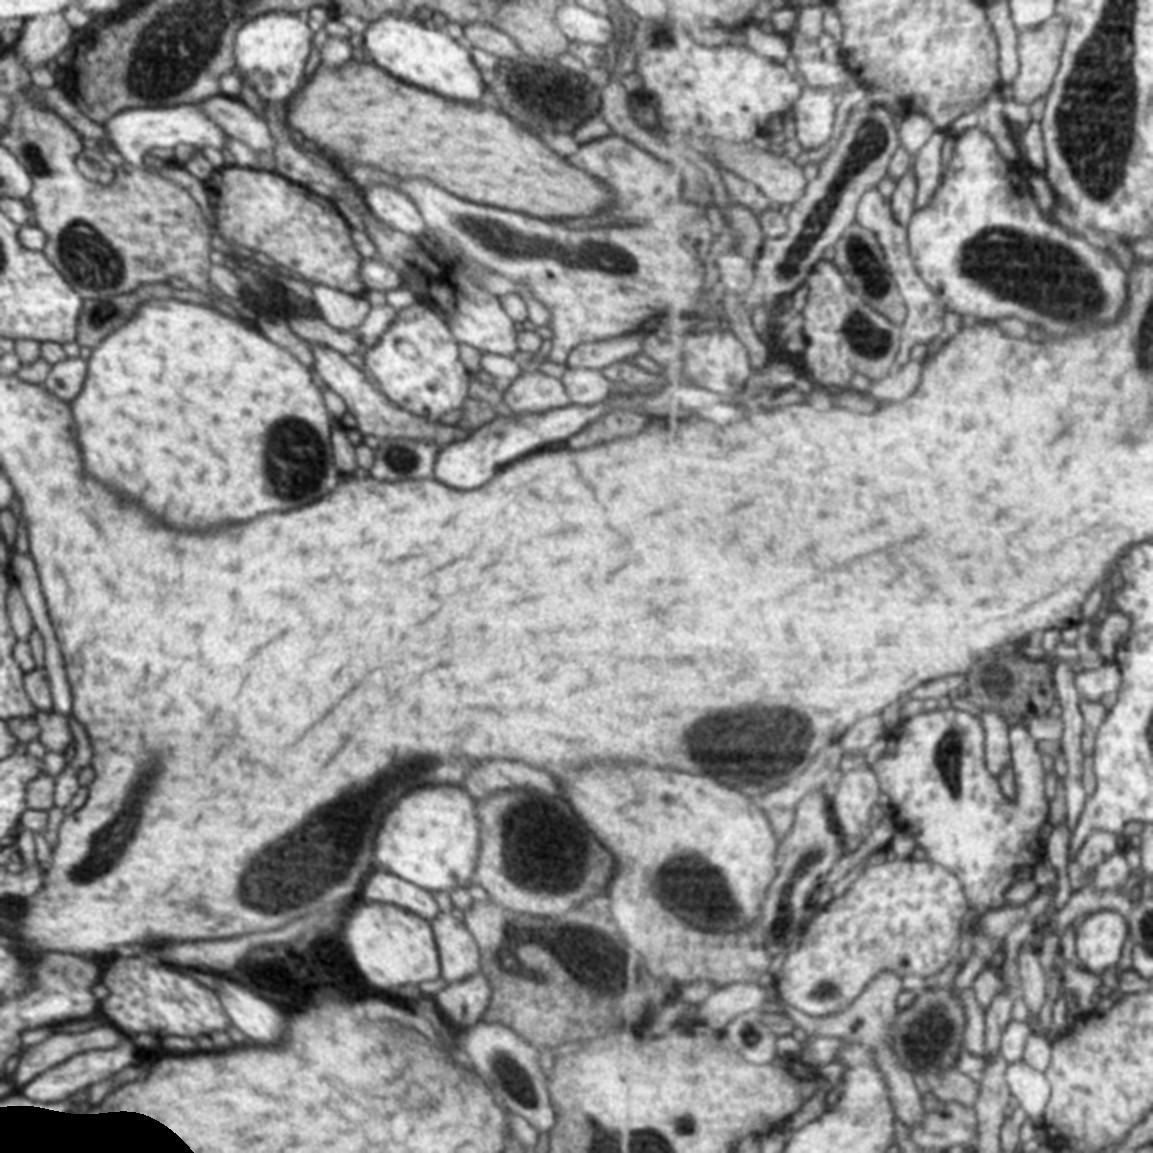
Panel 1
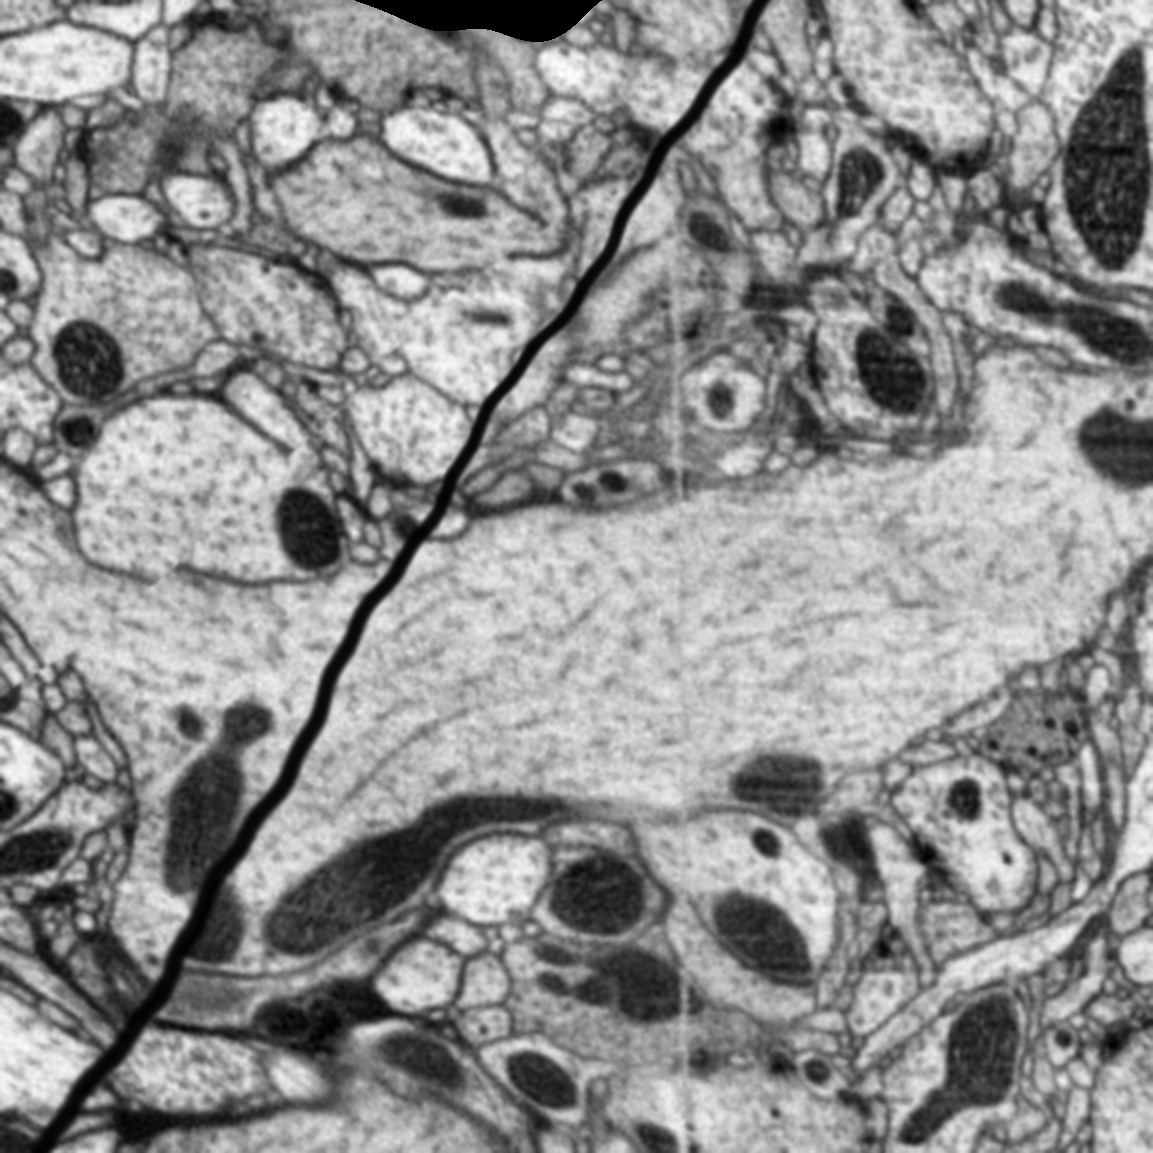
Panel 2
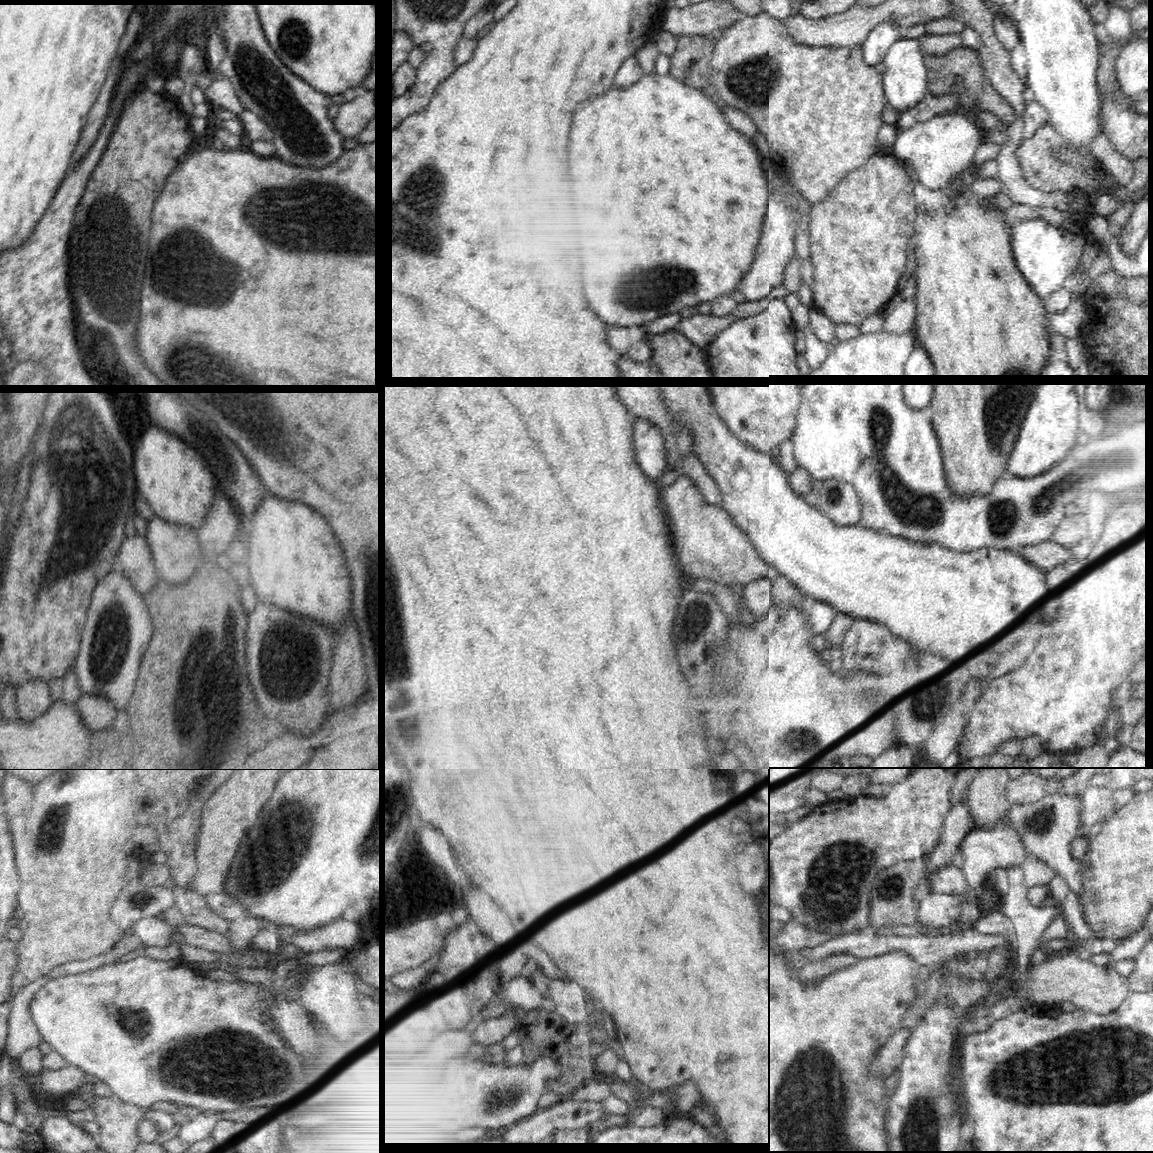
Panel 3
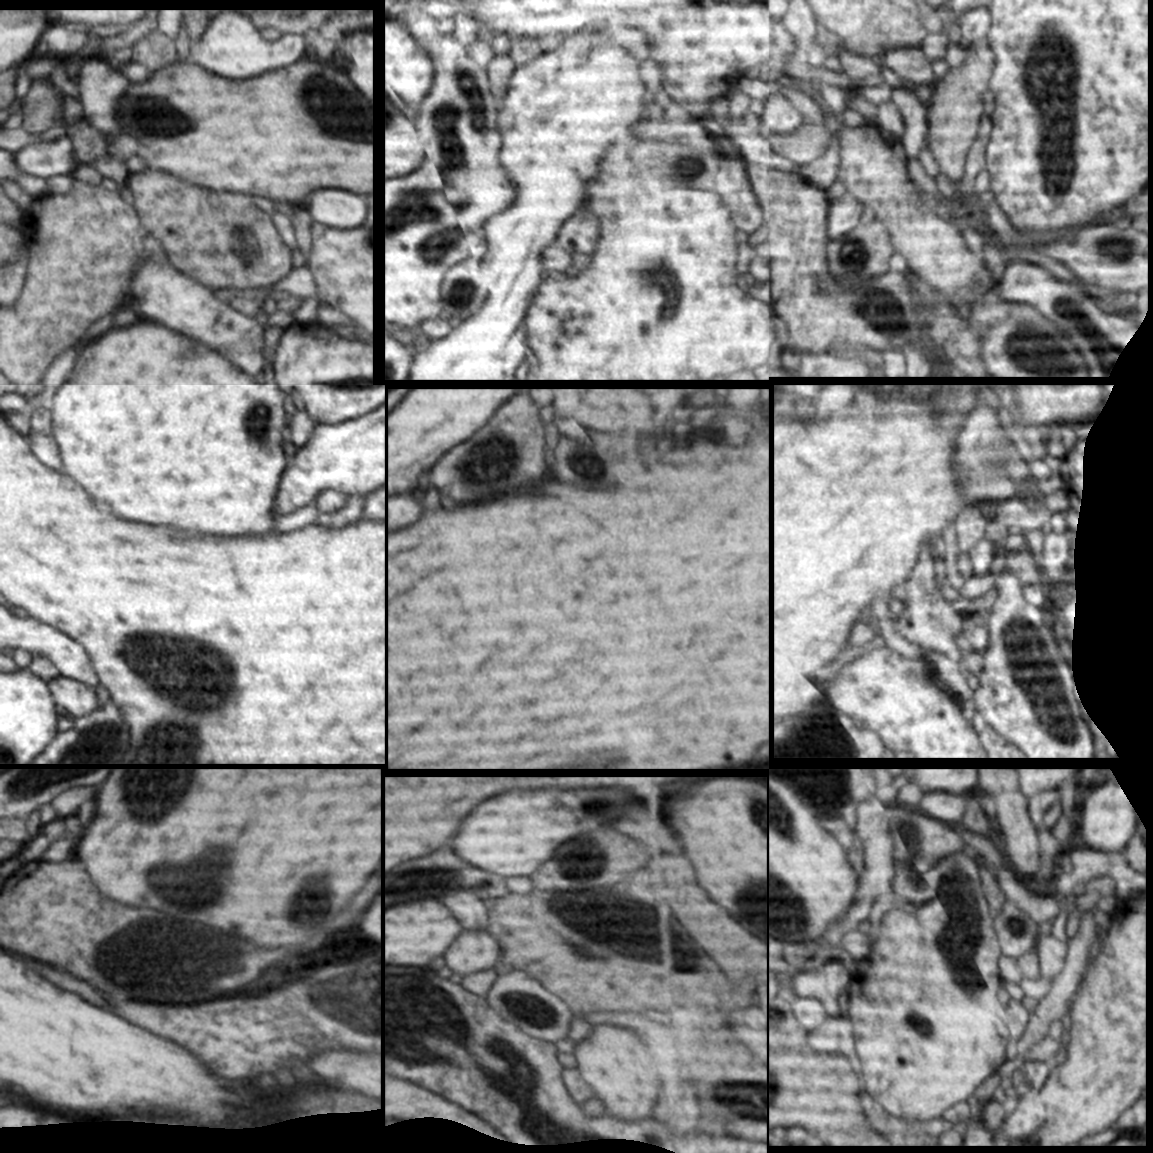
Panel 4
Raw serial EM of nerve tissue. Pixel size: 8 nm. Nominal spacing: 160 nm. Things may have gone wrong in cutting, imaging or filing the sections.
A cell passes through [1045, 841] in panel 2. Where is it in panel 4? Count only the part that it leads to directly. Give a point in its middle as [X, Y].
[999, 775]

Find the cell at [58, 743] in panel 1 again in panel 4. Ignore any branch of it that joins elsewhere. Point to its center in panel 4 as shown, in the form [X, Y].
[79, 699]

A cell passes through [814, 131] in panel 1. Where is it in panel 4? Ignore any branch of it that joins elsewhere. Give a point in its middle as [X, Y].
[775, 112]

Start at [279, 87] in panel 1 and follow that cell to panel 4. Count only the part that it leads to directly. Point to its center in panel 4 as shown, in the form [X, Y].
[231, 47]

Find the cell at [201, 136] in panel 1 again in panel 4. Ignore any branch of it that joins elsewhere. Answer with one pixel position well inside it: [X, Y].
[44, 160]

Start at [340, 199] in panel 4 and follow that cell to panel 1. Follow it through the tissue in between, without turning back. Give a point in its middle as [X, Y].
[392, 207]

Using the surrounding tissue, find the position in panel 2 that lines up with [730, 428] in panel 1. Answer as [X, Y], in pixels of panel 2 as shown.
[744, 470]

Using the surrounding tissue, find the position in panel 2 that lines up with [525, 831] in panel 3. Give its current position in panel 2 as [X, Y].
[811, 716]

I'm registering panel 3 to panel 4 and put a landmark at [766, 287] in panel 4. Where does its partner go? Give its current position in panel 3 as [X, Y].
[828, 808]

